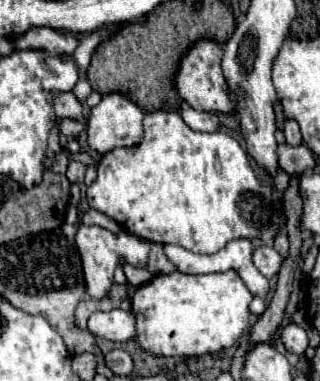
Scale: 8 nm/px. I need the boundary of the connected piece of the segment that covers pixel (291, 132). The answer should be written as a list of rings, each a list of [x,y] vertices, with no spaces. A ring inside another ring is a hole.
[[[285,121],[285,129],[283,131],[285,131],[285,139],[287,139],[289,145],[297,147],[297,145],[303,143],[301,133],[299,133],[299,125],[295,121]]]

